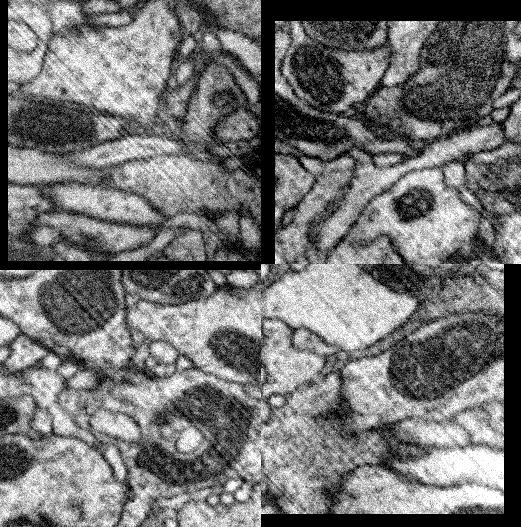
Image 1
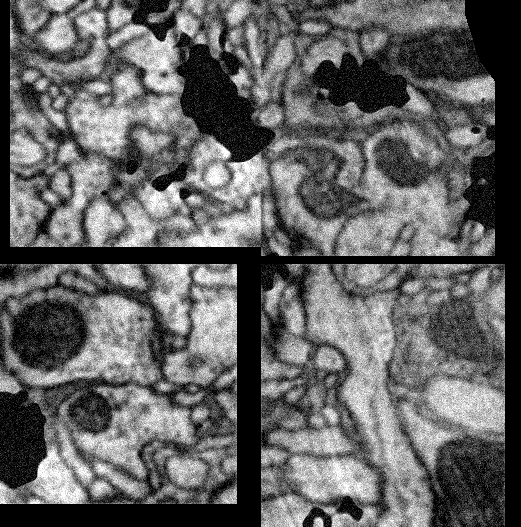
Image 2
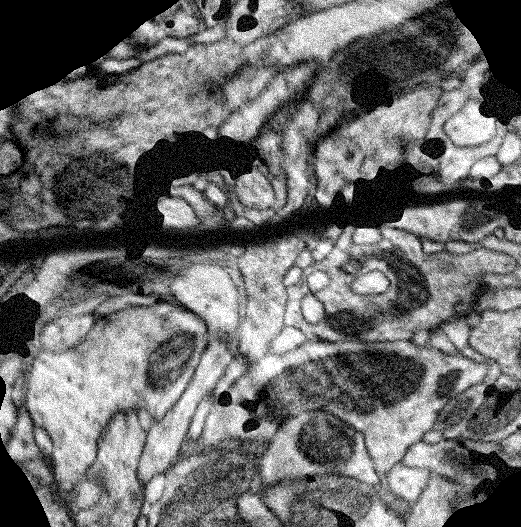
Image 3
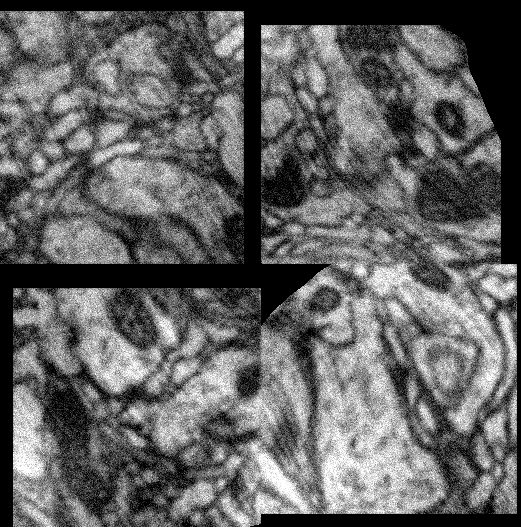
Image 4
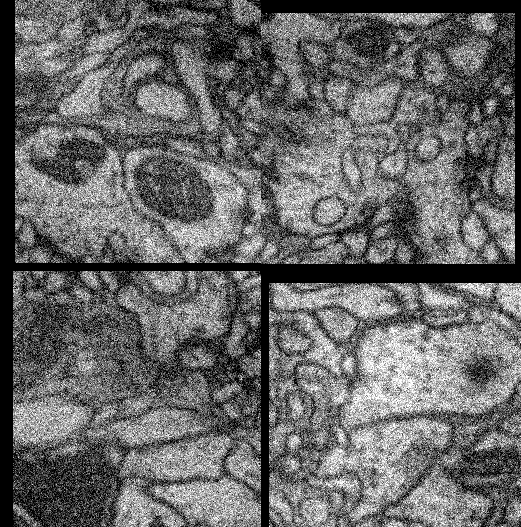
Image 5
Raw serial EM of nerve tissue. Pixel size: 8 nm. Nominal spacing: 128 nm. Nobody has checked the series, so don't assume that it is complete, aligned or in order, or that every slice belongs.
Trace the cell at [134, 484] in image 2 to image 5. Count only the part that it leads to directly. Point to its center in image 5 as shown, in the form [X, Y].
[455, 514]

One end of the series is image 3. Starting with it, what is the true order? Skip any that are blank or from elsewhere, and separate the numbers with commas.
3, 1, 4, 5, 2

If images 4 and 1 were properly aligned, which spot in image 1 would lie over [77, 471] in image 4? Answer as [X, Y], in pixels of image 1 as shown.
[454, 310]

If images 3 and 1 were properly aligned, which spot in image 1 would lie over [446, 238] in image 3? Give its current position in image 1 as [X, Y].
[98, 447]

